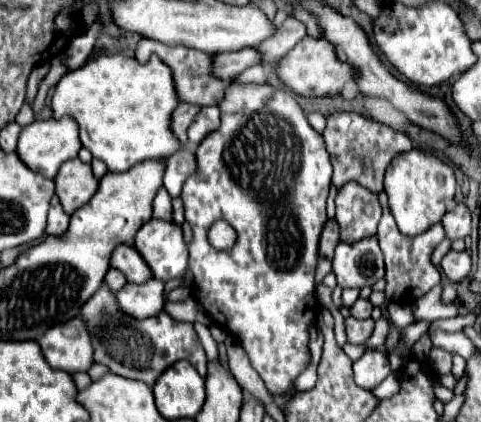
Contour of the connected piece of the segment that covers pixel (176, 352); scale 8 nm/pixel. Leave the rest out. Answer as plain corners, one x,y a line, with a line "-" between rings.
106,285
96,291
90,301
82,307
82,317
88,321
88,329
92,333
92,343
96,345
96,363
102,363
110,367
112,373
128,377
128,379
138,379
148,385
152,385
164,369
168,369
172,363
186,359
190,361
200,377
206,377
206,353
204,347
200,345
200,339
192,327
192,323
176,321
172,319
166,311
148,317
144,321
134,321
130,317
124,317
116,309
116,301
112,301
112,293
108,291

